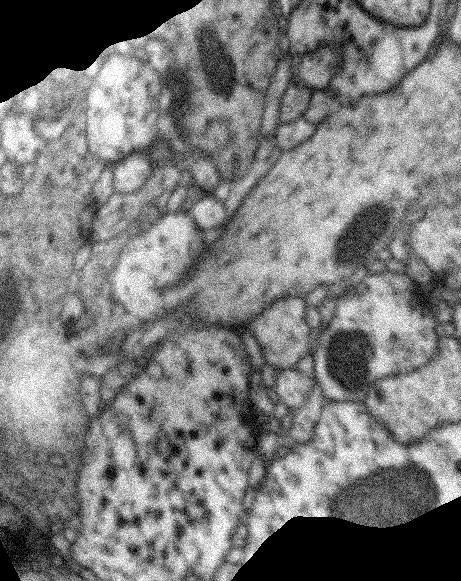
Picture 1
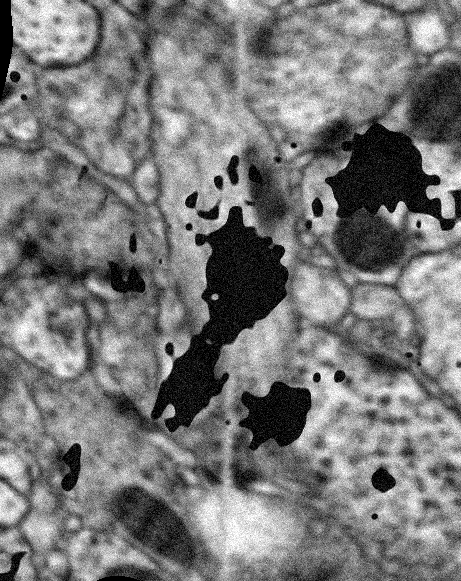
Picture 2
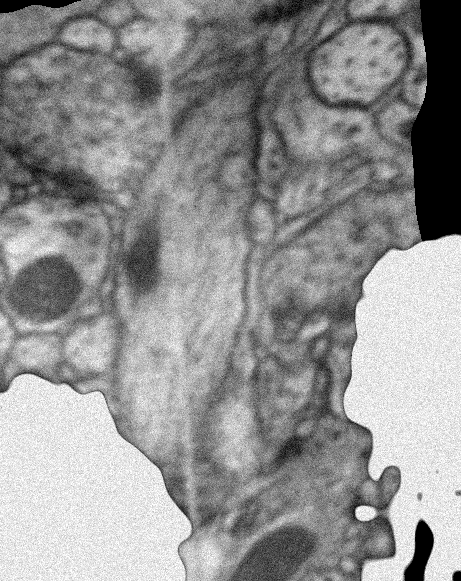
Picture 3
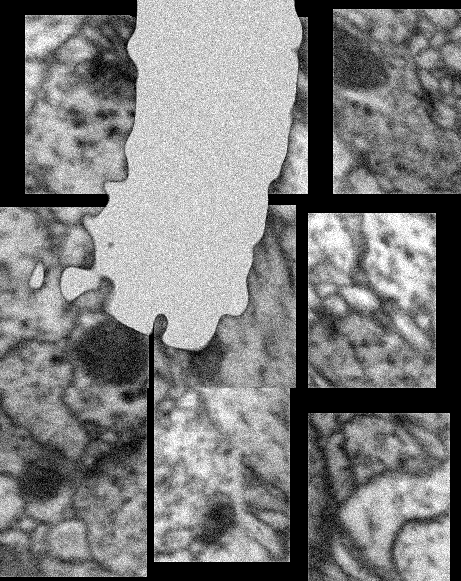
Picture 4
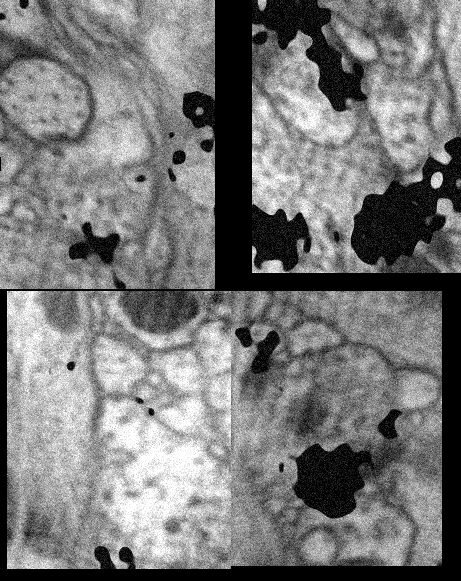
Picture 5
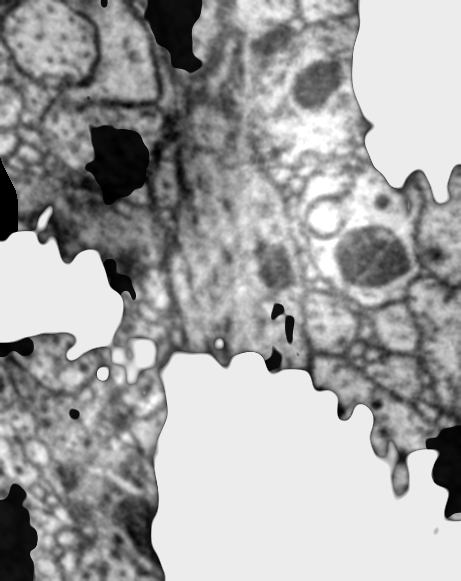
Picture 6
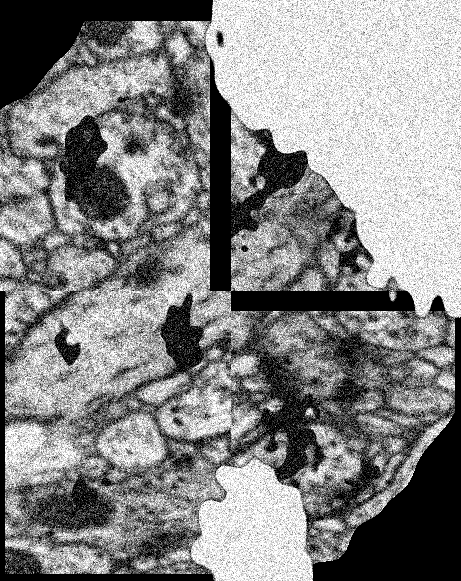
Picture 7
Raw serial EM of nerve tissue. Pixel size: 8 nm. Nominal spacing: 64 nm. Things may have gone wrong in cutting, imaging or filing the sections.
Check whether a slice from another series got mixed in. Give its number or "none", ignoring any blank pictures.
none

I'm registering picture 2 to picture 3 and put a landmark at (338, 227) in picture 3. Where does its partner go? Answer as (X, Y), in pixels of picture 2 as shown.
(72, 186)

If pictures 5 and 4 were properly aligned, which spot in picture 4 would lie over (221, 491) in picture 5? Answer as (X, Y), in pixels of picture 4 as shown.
(67, 171)

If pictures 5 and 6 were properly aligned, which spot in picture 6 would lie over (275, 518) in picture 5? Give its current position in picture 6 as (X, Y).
(284, 185)

